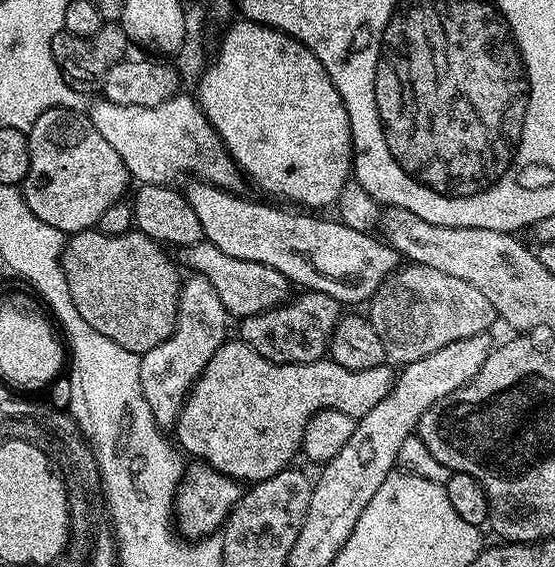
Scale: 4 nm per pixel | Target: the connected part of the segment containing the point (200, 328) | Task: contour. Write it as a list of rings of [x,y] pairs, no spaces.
[[[191,273],[189,277],[183,281],[178,297],[178,319],[172,336],[140,357],[140,388],[159,428],[170,428],[177,422],[191,386],[204,372],[208,360],[212,360],[212,356],[216,356],[218,349],[228,340],[228,315],[224,304],[220,304],[216,288],[212,288],[204,276]]]

